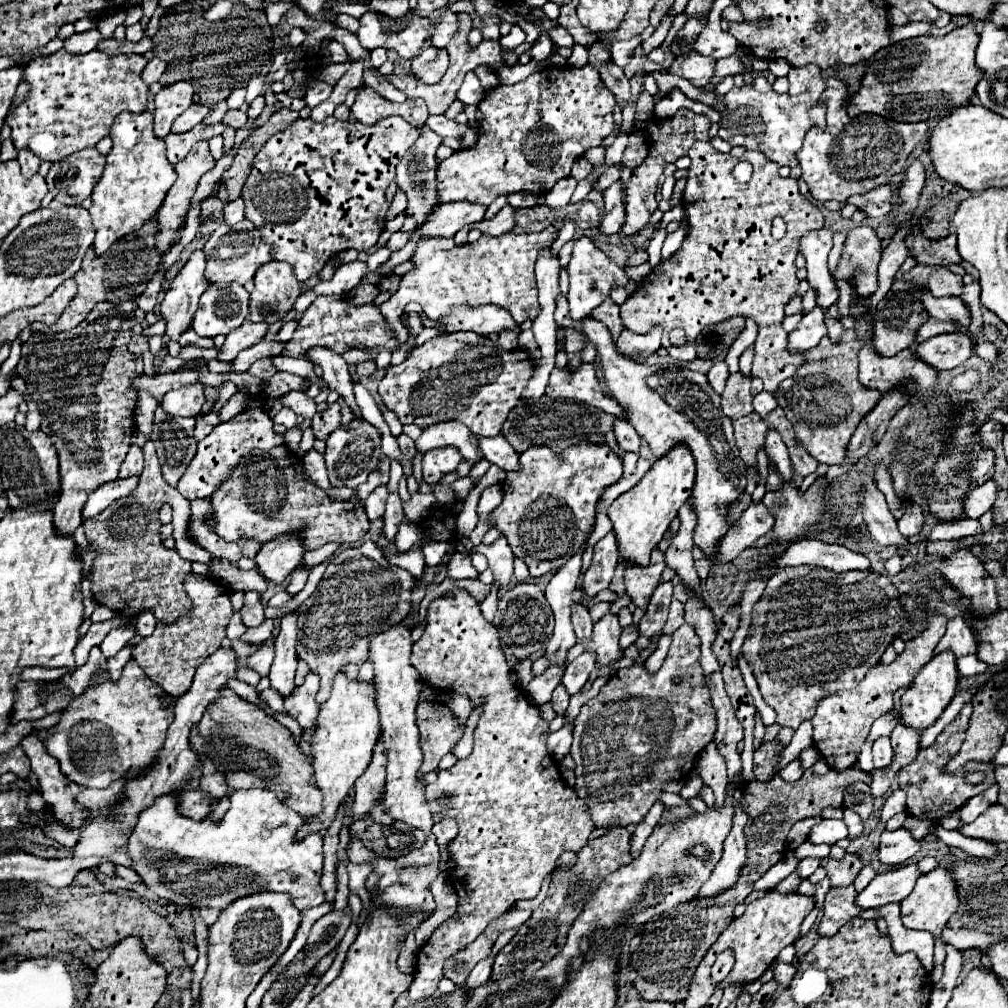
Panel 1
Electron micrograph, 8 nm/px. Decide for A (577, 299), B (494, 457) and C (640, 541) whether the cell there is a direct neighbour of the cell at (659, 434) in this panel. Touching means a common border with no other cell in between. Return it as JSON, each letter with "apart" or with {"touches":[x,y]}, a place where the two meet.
{"A":{"touches":[570,313]},"B":"apart","C":{"touches":[692,456]}}

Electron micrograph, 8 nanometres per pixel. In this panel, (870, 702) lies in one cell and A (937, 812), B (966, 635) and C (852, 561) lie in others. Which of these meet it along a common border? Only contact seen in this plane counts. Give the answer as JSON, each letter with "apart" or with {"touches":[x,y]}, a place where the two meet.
{"A":"apart","B":{"touches":[941,637]},"C":"apart"}

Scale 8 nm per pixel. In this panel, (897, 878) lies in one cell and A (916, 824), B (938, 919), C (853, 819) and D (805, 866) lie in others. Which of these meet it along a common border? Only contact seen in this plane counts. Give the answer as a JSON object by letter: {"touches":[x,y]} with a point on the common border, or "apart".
{"A":"apart","B":{"touches":[912,889]},"C":"apart","D":"apart"}

